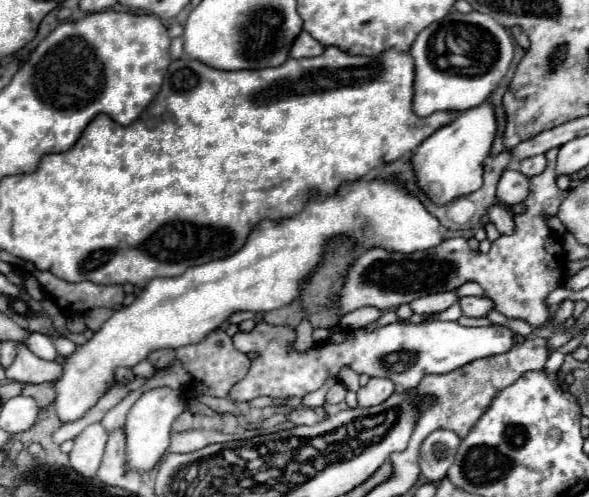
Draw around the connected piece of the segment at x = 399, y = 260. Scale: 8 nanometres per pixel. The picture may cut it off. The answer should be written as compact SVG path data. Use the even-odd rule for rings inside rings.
M551 148L545 156L549 164L541 176L531 178L529 200L525 200L525 212L515 216L517 228L511 236L497 238L487 254L469 250L465 238L449 238L443 240L433 250L413 252L413 254L387 252L381 248L367 250L349 266L347 280L335 304L337 316L343 318L347 312L353 312L363 306L373 306L379 310L397 308L401 304L409 304L419 296L455 290L465 280L473 280L483 286L485 294L495 302L495 308L507 318L521 318L529 322L533 328L547 324L549 314L547 314L545 298L551 290L555 290L561 284L565 254L563 254L563 246L551 234L543 216L557 214L557 208L567 192L559 190L555 184L553 168L557 158L557 148Z

